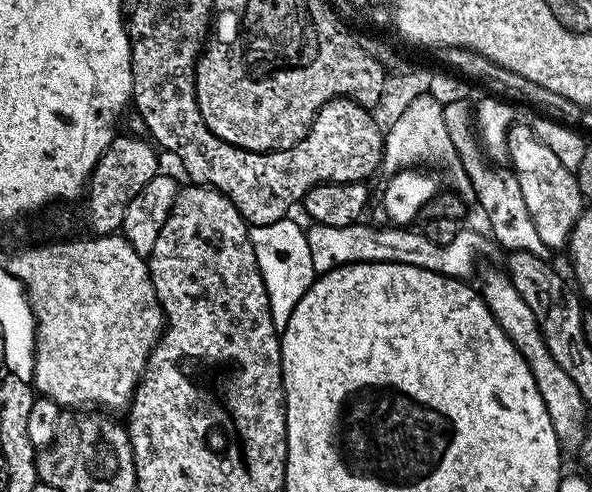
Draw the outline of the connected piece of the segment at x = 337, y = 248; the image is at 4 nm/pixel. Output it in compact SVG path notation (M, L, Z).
M311 224L306 227L310 255L313 256L313 268L316 275L328 274L339 266L348 266L354 262L388 262L389 264L409 264L429 272L443 274L446 278L470 279L479 254L487 250L489 238L486 233L478 234L475 230L461 228L449 244L433 244L426 233L419 234L412 228L390 228L374 230L371 226L320 226Z

